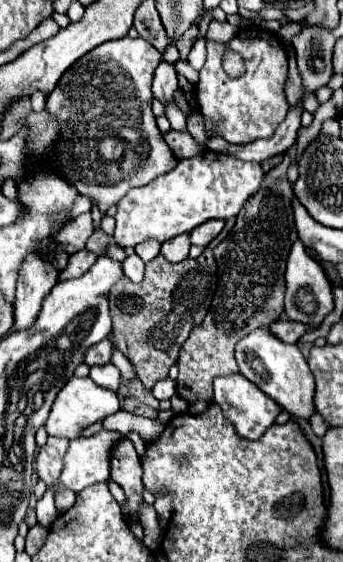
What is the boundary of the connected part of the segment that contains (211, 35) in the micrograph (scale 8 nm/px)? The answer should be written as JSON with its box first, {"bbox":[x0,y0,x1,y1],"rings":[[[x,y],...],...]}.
{"bbox":[205,21,237,43],"rings":[[[211,21],[211,25],[209,25],[209,29],[207,29],[207,33],[205,33],[205,41],[217,41],[217,43],[229,43],[231,39],[233,39],[233,35],[235,35],[235,31],[237,31],[237,27],[233,27],[233,25],[229,25],[229,23],[219,23],[219,21]]]}

